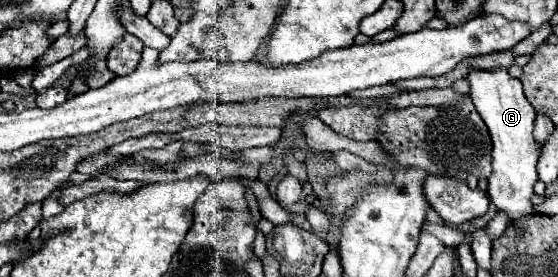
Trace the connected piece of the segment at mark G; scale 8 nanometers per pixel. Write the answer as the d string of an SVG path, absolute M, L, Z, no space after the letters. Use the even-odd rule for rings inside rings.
M494 67L490 71L484 69L470 69L466 75L470 83L470 99L484 119L490 135L492 135L492 175L488 179L488 195L498 211L508 213L512 225L518 225L520 219L532 215L530 197L534 195L532 187L538 181L536 163L538 163L538 149L534 145L532 129L536 111L528 103L522 91L520 79L510 77L506 67Z

